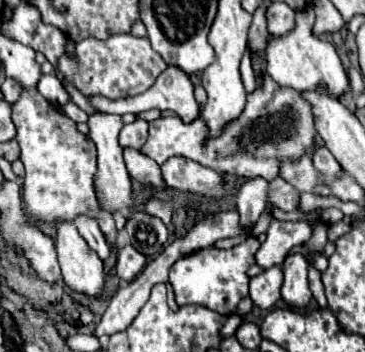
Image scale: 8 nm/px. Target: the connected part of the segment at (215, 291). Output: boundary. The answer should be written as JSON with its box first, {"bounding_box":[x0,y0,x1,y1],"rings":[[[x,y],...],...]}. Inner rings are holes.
{"bounding_box":[169,239,261,315],"rings":[[[247,239],[231,249],[205,247],[187,257],[181,257],[169,269],[169,281],[173,285],[177,305],[205,305],[221,315],[233,313],[239,301],[249,295],[247,269],[255,263],[255,253],[259,245],[261,243],[257,239]]]}

